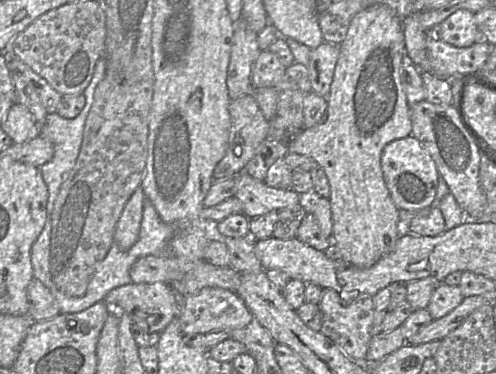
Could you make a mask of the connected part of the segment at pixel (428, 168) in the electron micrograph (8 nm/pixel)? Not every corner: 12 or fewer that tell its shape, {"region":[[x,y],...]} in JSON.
{"region":[[415,137],[387,144],[381,169],[398,209],[431,207],[440,174]]}

